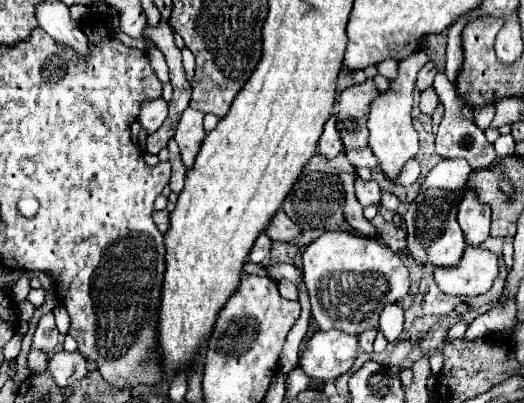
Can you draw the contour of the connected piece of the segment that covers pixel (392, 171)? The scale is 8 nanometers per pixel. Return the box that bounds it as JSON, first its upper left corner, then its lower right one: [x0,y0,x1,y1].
[369,51,429,181]

